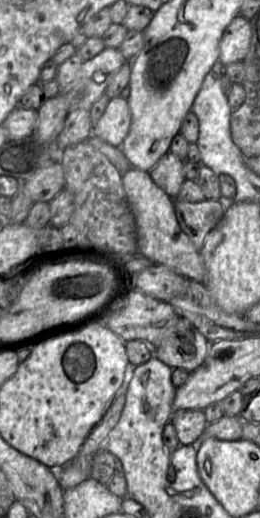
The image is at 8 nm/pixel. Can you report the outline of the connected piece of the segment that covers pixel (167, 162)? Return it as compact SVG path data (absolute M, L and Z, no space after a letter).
M171 152L164 154L149 171L154 183L175 199L184 183L184 161Z

